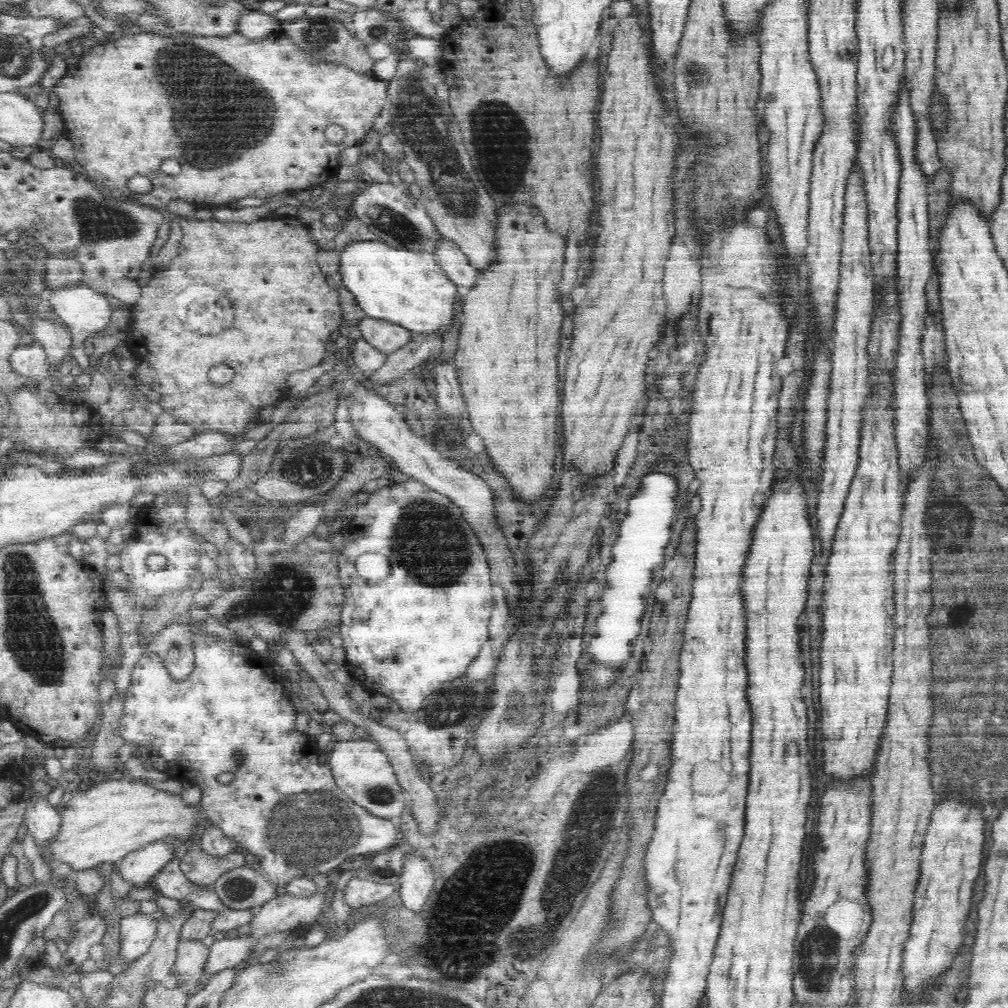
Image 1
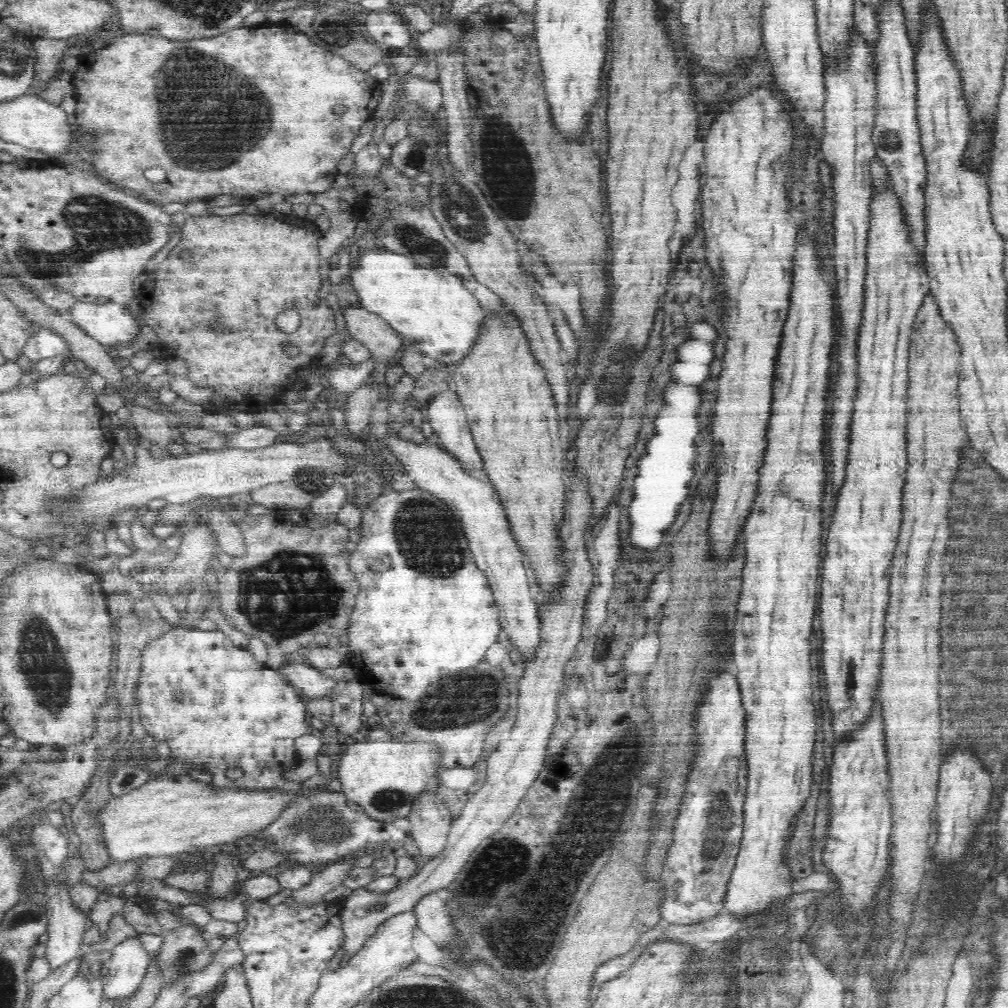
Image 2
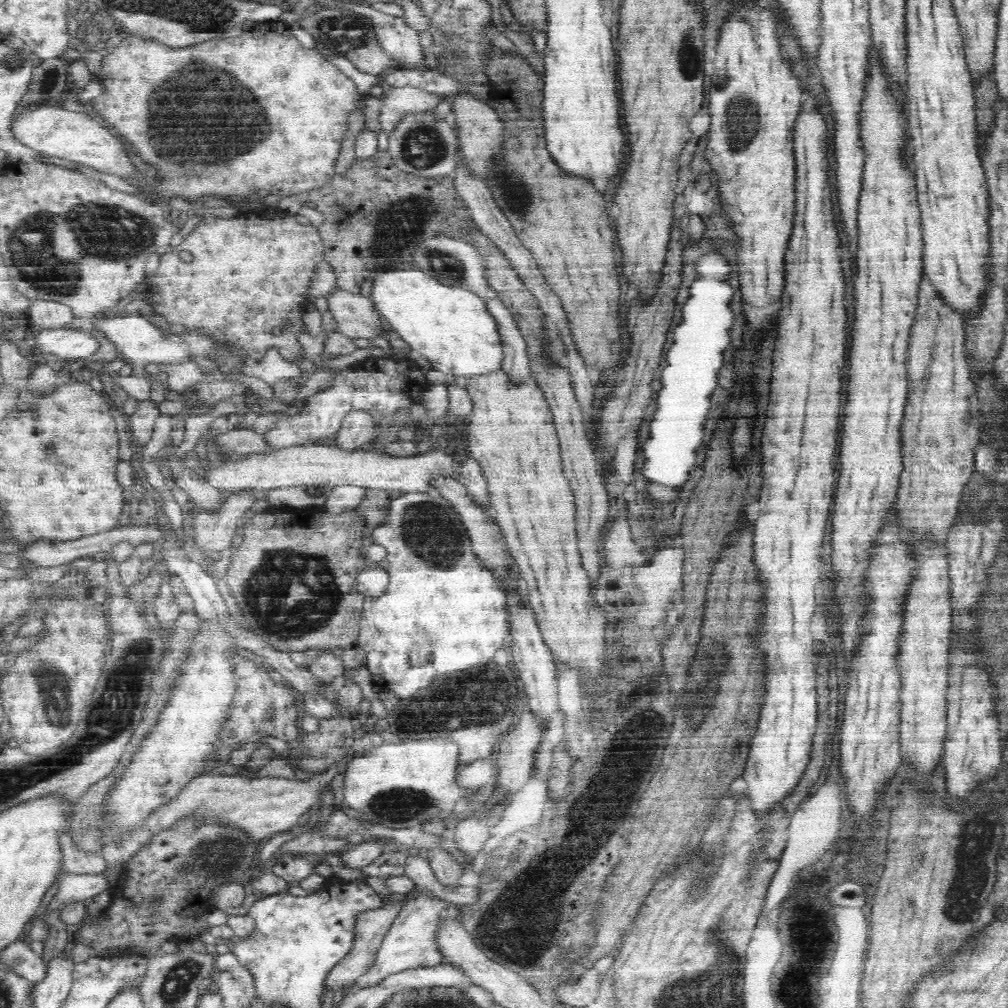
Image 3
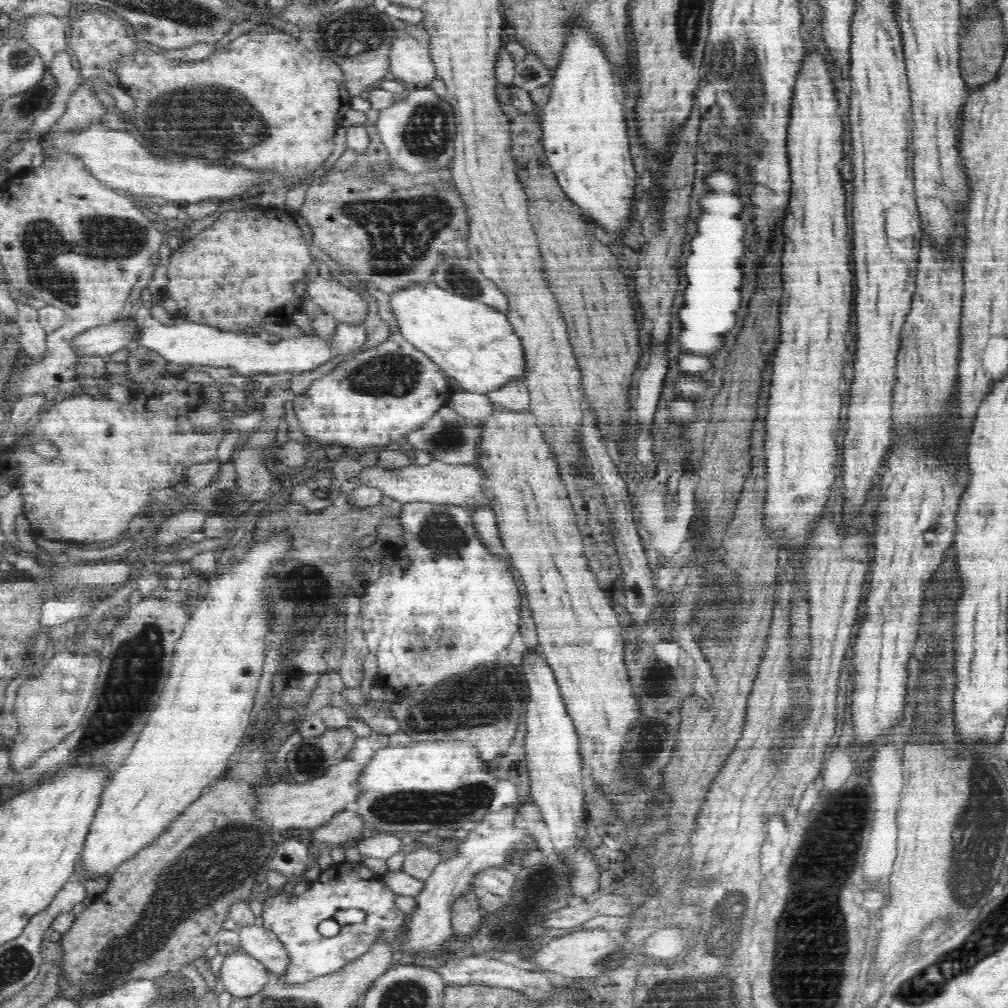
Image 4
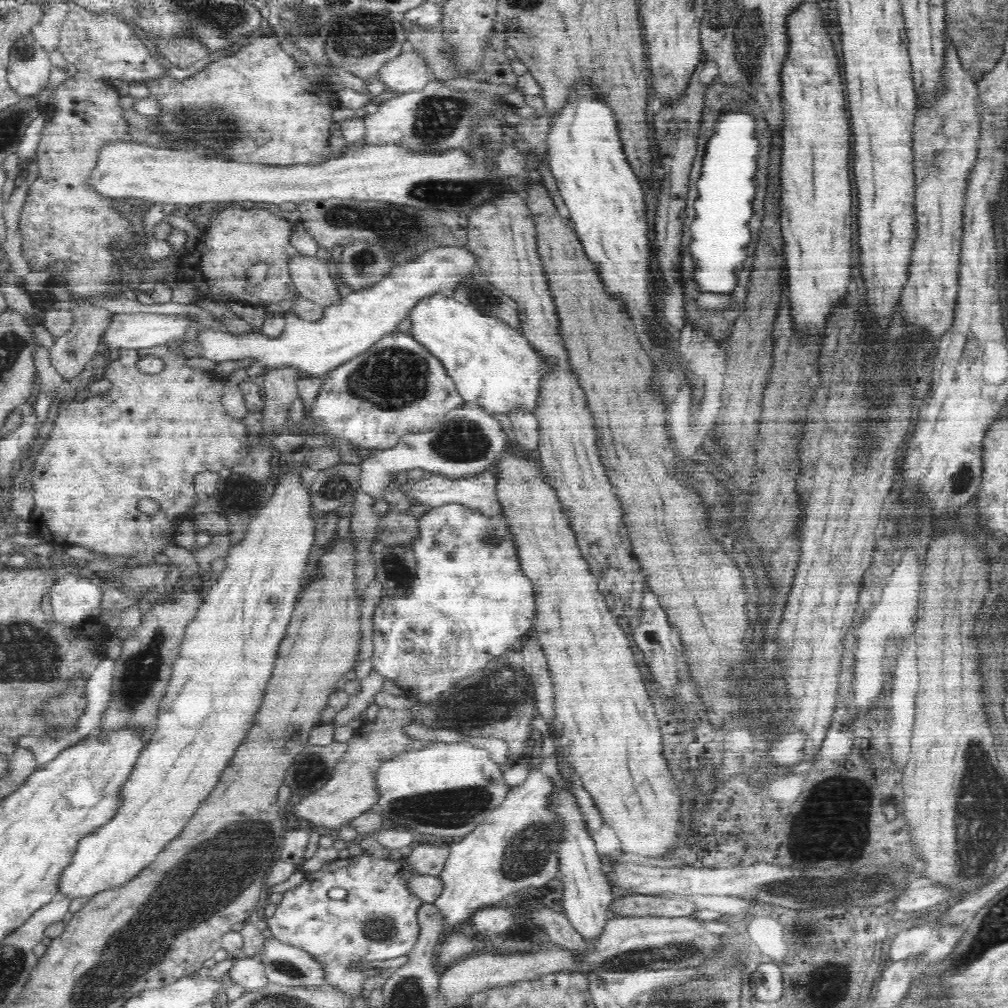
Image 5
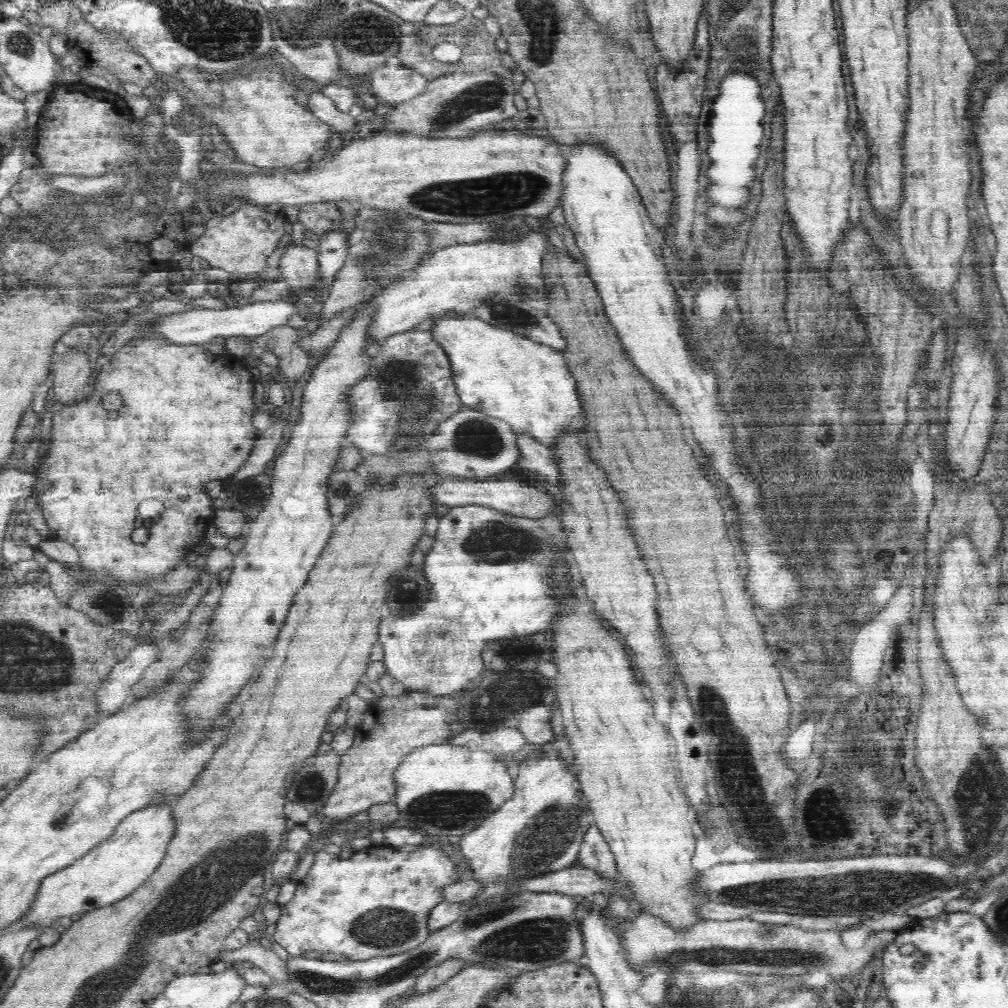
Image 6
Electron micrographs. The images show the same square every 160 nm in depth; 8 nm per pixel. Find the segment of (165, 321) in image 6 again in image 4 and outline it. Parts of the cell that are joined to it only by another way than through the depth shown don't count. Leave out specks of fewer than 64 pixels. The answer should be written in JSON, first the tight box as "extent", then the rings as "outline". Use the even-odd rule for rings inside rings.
{"extent":[70,319,134,357],"outline":[[[120,319],[116,324],[102,324],[94,328],[88,328],[74,334],[70,338],[70,351],[76,357],[100,356],[106,357],[118,352],[122,348],[130,348],[134,338],[132,320]]]}

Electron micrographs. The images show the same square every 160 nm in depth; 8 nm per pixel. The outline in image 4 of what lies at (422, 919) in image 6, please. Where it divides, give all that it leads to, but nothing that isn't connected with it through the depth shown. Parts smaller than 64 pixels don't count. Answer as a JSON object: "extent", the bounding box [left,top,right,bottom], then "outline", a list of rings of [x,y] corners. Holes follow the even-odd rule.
{"extent":[263,861,405,986],"outline":[[[344,861],[334,863],[330,869],[321,872],[313,885],[298,897],[283,893],[272,897],[263,896],[263,927],[276,935],[288,955],[288,964],[280,974],[264,967],[264,973],[269,976],[270,981],[294,986],[310,983],[311,980],[330,974],[366,952],[376,938],[376,928],[385,930],[385,937],[392,942],[394,948],[405,914],[395,906],[394,893],[382,883],[379,876],[362,862]],[[350,909],[364,911],[366,918],[357,924],[342,925],[336,936],[324,937],[318,933],[317,926],[322,920]]]}

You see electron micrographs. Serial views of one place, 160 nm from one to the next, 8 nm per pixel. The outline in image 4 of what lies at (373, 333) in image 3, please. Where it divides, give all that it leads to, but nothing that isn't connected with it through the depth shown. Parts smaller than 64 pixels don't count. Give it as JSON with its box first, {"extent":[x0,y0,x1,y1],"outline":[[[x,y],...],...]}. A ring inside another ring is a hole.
{"extent":[307,277,368,326],"outline":[[[317,277],[307,284],[307,291],[310,293],[311,300],[324,310],[324,314],[330,315],[339,324],[358,326],[368,318],[368,302],[360,294],[335,280],[329,282]]]}

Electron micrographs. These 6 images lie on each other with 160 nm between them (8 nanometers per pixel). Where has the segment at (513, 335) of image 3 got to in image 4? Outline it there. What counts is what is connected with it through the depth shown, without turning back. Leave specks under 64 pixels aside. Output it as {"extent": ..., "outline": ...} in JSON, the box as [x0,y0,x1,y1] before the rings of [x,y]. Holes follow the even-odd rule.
{"extent":[484,372,530,410],"outline":[[[524,372],[518,374],[518,376],[508,378],[500,388],[486,390],[484,395],[488,397],[491,403],[498,402],[506,408],[512,408],[512,410],[528,408],[530,402],[530,391],[527,387],[527,380]]]}

